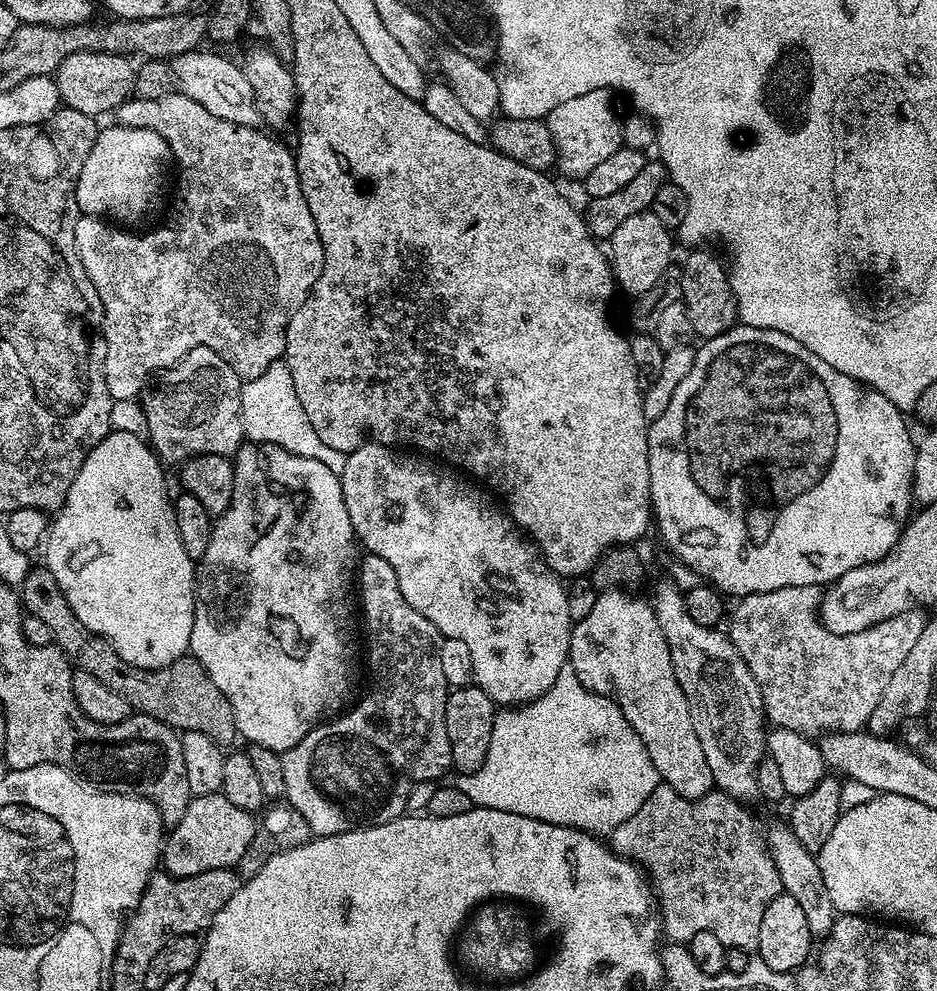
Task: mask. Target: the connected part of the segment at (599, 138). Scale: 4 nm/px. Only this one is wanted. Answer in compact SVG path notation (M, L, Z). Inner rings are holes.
M607 88L590 90L590 94L578 94L578 98L570 98L550 110L546 123L556 143L556 164L566 175L586 177L594 166L624 147L624 122L621 113L616 113L612 99L613 93Z

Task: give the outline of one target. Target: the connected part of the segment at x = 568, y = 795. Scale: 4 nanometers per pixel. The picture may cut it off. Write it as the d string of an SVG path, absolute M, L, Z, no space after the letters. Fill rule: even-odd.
M565 670L558 674L554 686L537 700L497 711L494 730L490 734L490 750L486 750L482 770L460 776L454 786L462 790L477 808L506 810L510 814L522 814L526 818L603 837L622 826L626 818L638 814L642 802L654 794L661 782L642 738L638 738L634 726L626 722L620 707L608 696L586 687L575 672Z

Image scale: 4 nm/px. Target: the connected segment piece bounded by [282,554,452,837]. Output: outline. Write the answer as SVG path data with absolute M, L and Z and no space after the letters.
M371 554L365 555L365 557L365 560L363 557L358 564L358 608L362 613L363 631L364 628L368 631L368 672L372 675L372 689L360 701L358 701L359 699L355 701L356 708L349 707L343 714L317 724L315 728L308 731L306 738L302 738L302 742L298 742L290 751L283 753L282 770L286 773L284 796L287 803L292 804L294 810L298 810L298 814L302 814L302 818L306 818L306 822L310 822L312 831L317 837L337 836L343 832L353 832L359 828L373 828L379 824L397 820L409 811L408 799L416 783L423 780L439 781L439 776L452 768L450 738L446 738L446 722L444 721L450 689L446 682L446 674L442 674L442 661L438 659L442 639L440 631L436 629L434 622L430 622L430 618L418 614L418 610L414 610L414 606L410 606L410 602L406 602L406 597L398 587L398 574L394 574L394 566L390 566L390 562L386 562L386 558Z

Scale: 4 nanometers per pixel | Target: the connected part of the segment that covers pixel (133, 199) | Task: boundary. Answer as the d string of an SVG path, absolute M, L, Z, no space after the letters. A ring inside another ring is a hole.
M115 126L116 128L108 128L105 130L97 131L96 141L90 150L90 154L86 158L86 166L82 166L82 174L78 178L78 186L76 187L76 201L80 207L81 213L86 216L98 216L101 218L111 217L117 225L132 226L135 220L140 220L156 203L160 200L160 191L164 188L164 167L170 164L170 149L168 147L168 139L160 132L155 132L152 128L126 128L123 126Z

